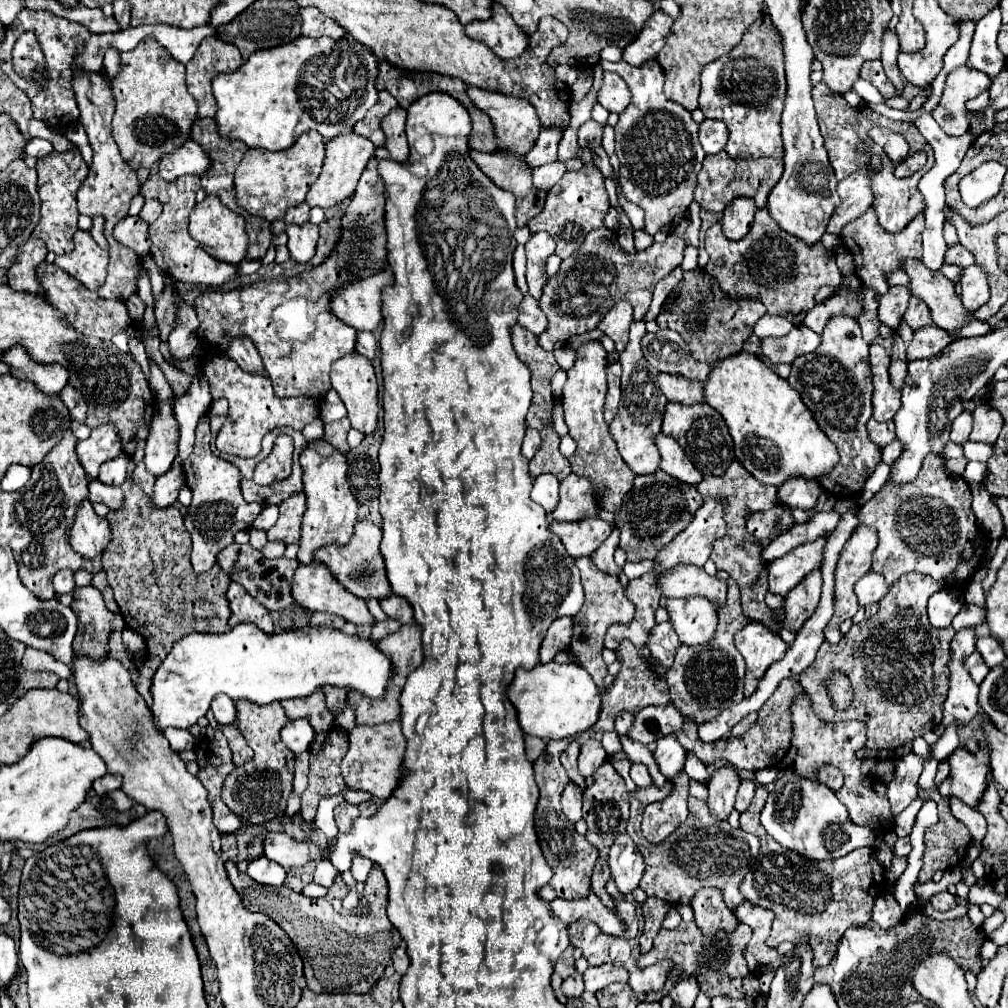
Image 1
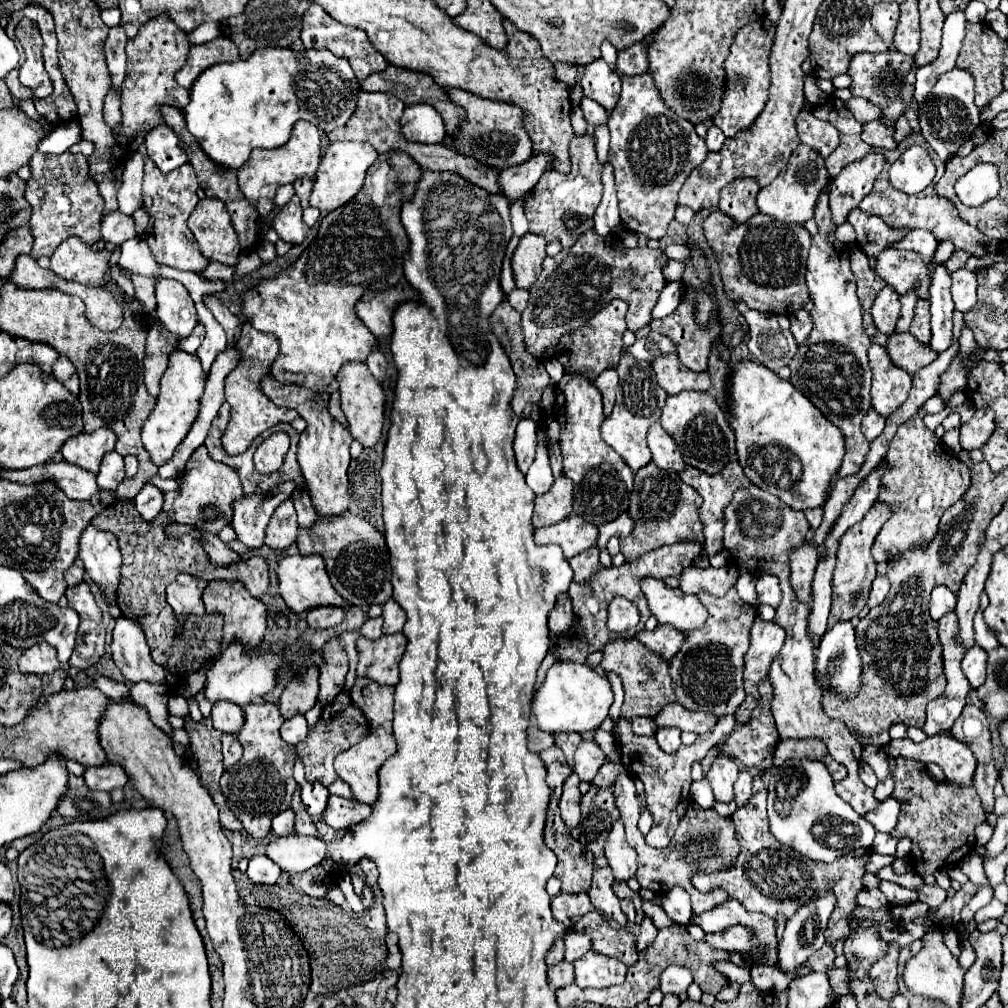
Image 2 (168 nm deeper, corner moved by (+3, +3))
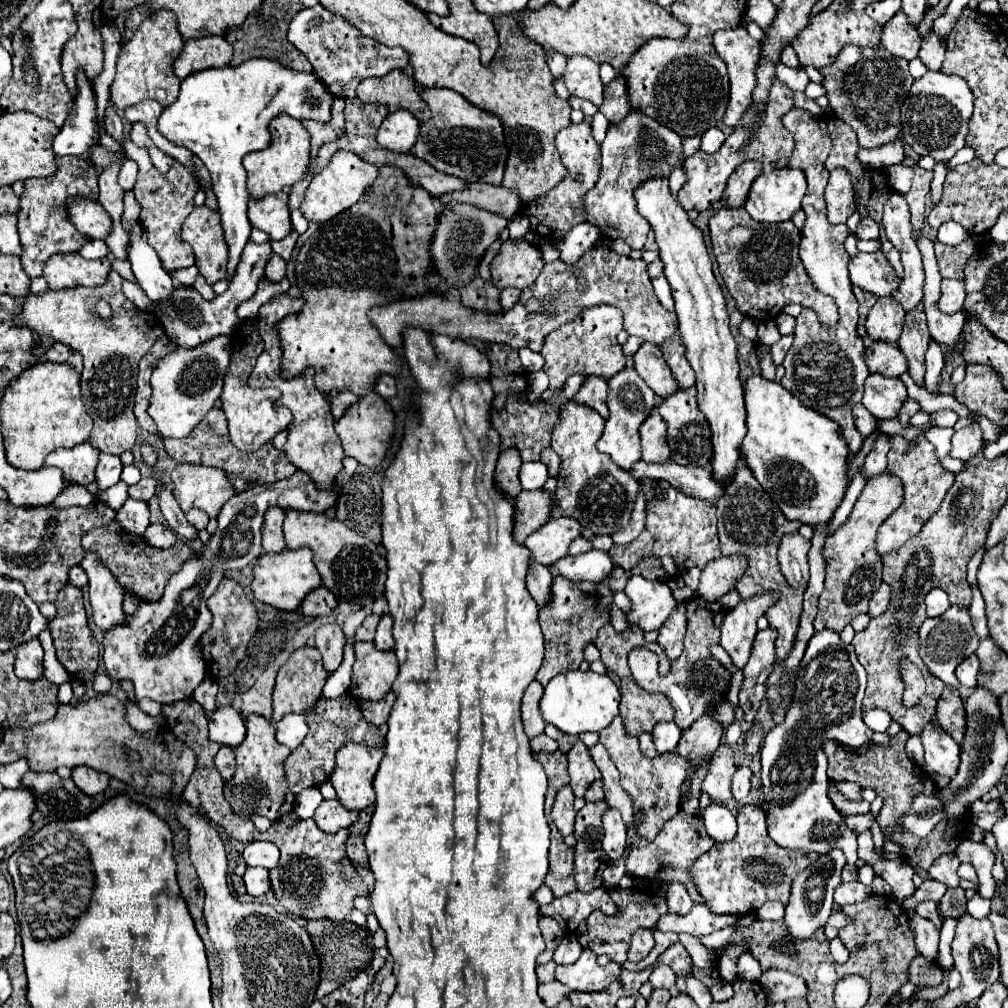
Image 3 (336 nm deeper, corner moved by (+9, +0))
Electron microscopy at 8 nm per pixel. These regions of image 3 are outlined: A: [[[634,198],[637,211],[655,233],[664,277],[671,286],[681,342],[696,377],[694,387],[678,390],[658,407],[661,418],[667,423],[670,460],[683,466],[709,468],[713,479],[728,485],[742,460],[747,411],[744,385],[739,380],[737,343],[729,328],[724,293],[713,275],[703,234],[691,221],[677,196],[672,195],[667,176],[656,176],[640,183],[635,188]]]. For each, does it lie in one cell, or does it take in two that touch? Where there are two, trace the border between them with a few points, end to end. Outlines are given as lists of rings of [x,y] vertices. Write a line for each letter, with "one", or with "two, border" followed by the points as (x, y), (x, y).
A: two, border (695, 386), (697, 406), (710, 431), (712, 455), (709, 467)

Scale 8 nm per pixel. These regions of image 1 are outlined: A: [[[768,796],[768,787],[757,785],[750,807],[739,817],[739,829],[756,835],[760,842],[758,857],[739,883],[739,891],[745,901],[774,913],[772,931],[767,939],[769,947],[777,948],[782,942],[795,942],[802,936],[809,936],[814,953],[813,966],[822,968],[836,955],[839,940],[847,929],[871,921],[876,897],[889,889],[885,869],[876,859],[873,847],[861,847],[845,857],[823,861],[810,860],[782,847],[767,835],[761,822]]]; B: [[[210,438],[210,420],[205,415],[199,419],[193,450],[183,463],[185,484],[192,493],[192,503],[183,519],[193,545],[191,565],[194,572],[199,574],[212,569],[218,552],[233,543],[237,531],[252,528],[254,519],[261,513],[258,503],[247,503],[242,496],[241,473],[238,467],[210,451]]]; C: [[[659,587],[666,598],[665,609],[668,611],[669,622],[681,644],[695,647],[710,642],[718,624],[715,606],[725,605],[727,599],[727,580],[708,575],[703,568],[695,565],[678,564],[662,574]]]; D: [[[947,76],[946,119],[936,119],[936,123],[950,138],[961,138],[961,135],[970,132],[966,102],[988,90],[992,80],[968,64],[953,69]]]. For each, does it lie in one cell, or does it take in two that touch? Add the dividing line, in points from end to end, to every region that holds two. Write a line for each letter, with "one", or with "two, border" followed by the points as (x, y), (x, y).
A: one
B: one
C: two, border (666, 598), (698, 595), (704, 596), (716, 604)
D: one

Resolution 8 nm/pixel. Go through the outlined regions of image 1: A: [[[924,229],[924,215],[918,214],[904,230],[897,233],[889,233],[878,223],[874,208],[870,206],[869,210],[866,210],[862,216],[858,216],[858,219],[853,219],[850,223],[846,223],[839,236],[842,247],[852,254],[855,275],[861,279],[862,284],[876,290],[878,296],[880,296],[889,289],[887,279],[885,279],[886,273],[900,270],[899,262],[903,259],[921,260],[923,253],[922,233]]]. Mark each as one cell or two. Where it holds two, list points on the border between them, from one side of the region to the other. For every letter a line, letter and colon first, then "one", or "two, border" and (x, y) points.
A: one

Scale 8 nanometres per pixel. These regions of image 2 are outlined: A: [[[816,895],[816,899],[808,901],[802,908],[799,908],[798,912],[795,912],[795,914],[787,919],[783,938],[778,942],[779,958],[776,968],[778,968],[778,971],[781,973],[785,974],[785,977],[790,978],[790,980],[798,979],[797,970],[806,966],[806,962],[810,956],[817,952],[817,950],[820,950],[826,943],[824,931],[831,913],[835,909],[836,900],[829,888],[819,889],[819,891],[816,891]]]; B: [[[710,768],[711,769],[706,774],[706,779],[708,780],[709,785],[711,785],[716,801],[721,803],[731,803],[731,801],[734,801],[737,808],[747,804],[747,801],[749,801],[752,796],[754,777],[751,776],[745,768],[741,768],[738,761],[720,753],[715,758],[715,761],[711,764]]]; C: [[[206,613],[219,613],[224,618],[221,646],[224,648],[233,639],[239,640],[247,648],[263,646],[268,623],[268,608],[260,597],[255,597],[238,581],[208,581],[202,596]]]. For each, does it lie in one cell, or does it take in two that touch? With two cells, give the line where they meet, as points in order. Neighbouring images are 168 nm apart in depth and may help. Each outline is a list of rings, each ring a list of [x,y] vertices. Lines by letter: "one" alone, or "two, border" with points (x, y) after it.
A: one
B: two, border (741, 768), (733, 783), (734, 800)
C: one

